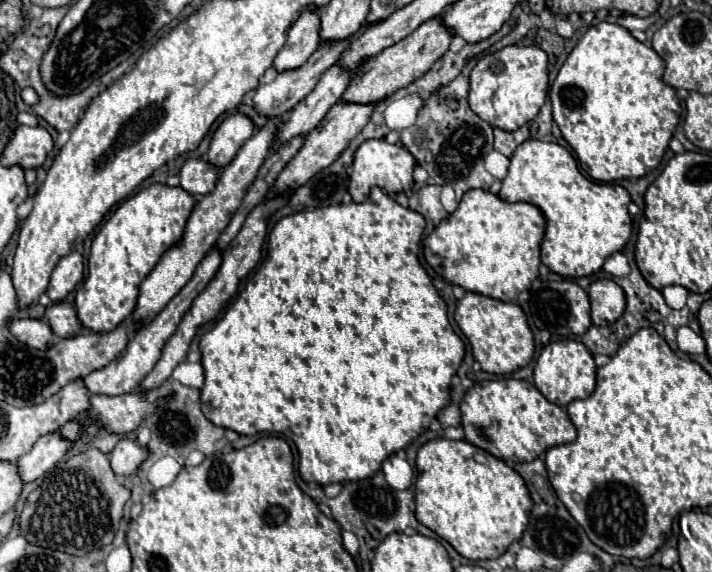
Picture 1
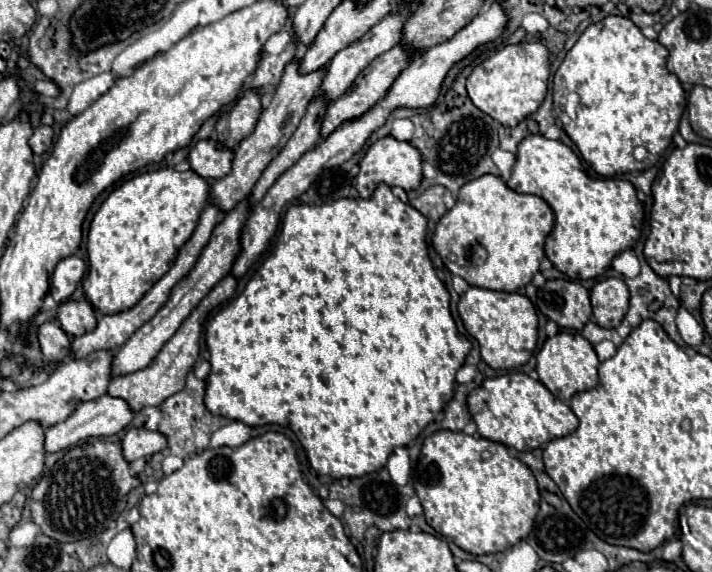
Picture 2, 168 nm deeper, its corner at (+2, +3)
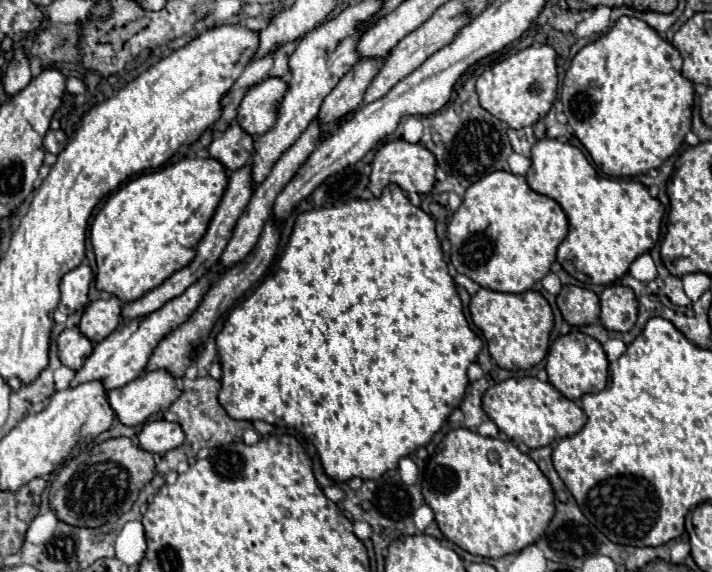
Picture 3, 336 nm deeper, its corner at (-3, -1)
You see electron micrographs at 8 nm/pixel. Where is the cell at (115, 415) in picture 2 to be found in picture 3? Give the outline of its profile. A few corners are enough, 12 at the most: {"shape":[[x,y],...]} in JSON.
{"shape":[[158,368],[108,396],[118,420],[136,426],[180,396]]}

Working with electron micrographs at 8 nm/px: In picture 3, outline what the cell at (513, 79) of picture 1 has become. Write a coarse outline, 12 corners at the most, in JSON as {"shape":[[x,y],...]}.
{"shape":[[534,44],[486,70],[480,106],[510,128],[556,100],[556,52]]}

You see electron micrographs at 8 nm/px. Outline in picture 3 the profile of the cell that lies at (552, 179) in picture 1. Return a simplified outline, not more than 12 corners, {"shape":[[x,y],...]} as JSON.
{"shape":[[572,144],[532,146],[526,180],[572,232],[558,262],[612,284],[660,238],[662,202]]}

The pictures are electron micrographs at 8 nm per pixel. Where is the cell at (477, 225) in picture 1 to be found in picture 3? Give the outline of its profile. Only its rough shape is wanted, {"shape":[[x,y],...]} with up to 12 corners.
{"shape":[[526,176],[474,182],[448,222],[454,268],[526,292],[568,234]]}

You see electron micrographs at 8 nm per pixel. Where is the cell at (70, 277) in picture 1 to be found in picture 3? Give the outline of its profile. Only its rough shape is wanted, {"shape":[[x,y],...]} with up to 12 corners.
{"shape":[[88,262],[60,282],[58,310],[76,314],[88,302],[92,270]]}

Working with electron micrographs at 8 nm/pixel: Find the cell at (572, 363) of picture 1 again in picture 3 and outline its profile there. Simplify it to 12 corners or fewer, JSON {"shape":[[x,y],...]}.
{"shape":[[596,338],[552,342],[548,382],[578,400],[604,390],[608,358]]}

